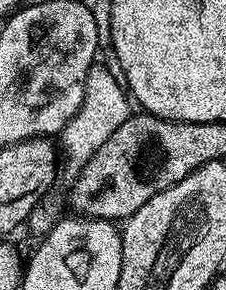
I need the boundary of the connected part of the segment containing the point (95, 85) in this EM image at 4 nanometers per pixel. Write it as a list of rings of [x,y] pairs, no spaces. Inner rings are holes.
[[[114,59],[110,61],[110,69],[102,63],[96,63],[88,71],[86,82],[84,82],[84,99],[76,111],[76,115],[62,128],[60,134],[60,157],[64,162],[64,173],[67,178],[77,177],[78,172],[104,147],[109,137],[116,132],[116,127],[124,123],[124,119],[132,116],[131,98],[120,80],[119,74],[122,72],[120,63]]]

